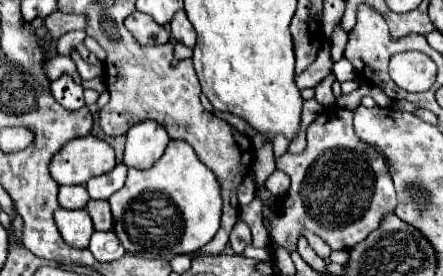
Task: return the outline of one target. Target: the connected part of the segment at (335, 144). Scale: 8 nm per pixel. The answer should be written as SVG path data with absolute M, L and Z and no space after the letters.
M330 107L308 127L308 145L302 153L284 153L276 159L276 169L290 177L290 189L276 199L276 215L264 221L270 247L296 249L302 229L310 229L336 251L348 251L380 227L384 215L396 209L396 191L384 157L364 145L352 127L352 111Z

